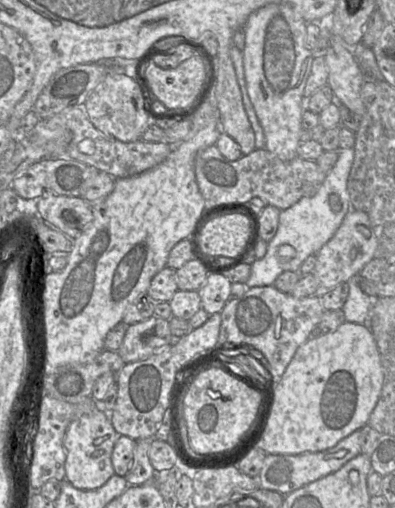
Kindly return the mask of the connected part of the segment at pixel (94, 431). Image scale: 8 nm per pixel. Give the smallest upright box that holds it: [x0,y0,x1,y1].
[64,409,119,490]

